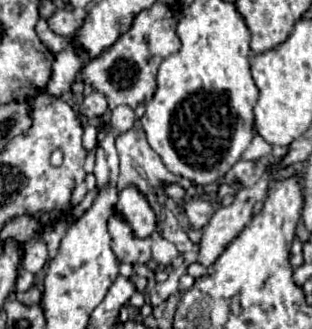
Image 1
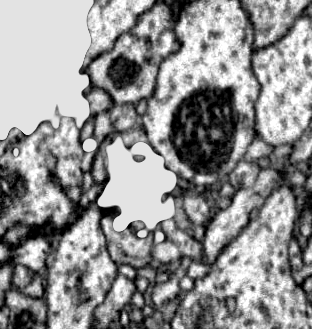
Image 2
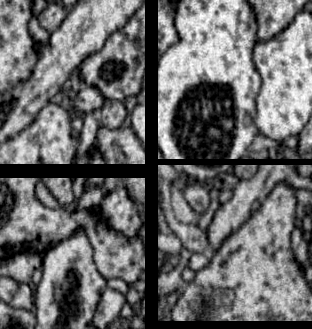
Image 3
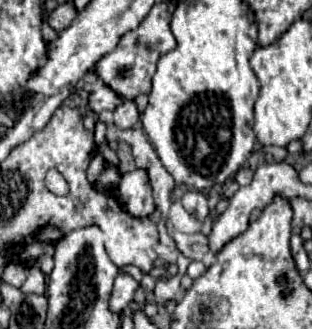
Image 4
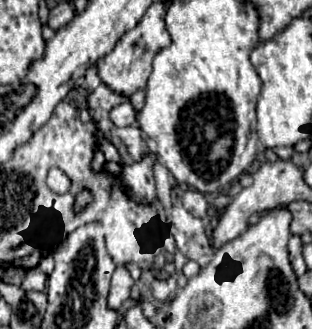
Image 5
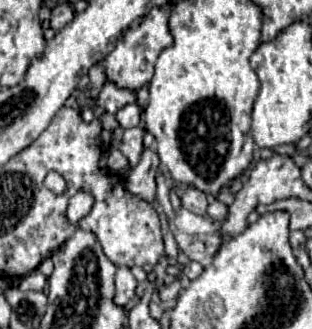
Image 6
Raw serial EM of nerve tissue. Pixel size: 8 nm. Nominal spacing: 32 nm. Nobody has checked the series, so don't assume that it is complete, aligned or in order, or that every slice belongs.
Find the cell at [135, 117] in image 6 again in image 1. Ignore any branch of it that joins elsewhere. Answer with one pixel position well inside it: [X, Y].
[123, 119]

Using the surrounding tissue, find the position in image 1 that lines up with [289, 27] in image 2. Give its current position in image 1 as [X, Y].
[289, 32]

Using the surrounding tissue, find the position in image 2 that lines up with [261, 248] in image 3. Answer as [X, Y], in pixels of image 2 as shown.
[259, 256]

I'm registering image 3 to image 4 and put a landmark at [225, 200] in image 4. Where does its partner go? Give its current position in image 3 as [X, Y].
[227, 192]

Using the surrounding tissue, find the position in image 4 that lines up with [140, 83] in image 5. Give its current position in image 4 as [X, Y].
[144, 83]

